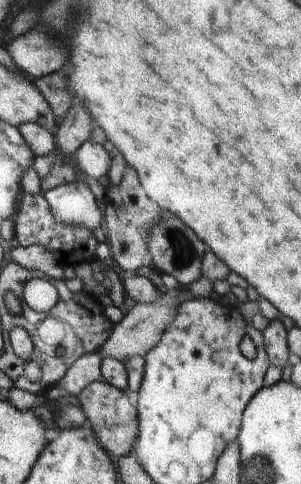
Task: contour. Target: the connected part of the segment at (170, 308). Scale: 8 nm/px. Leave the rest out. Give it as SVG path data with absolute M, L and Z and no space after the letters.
M175 292L160 293L153 302L149 304L137 303L124 316L120 323L116 324L111 338L102 346L103 357L111 356L125 362L129 356L144 357L149 350L157 346L165 328L173 322L177 316L177 308L183 304L184 299Z

